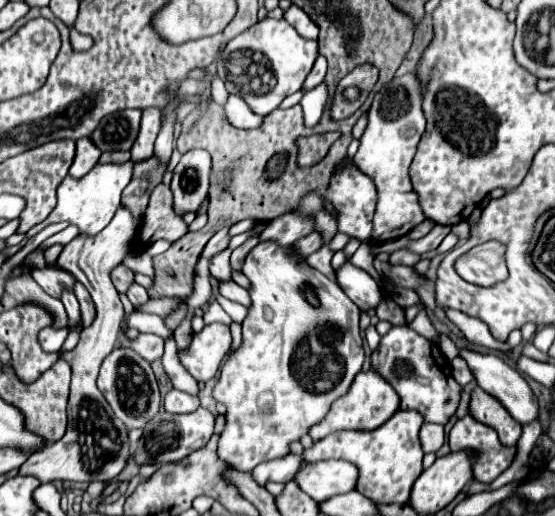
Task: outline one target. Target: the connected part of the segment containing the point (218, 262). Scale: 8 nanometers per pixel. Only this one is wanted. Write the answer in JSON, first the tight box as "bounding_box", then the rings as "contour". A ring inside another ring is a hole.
{"bounding_box":[210,249,232,279],"contour":[[[224,249],[210,259],[210,273],[216,279],[230,279],[230,253],[232,249]]]}

